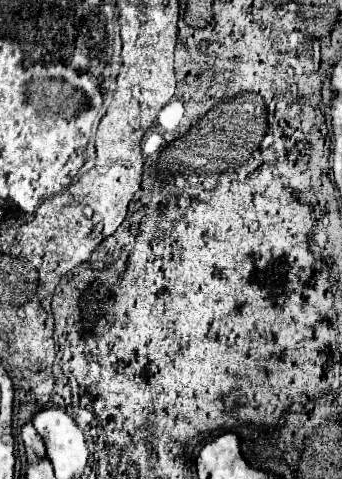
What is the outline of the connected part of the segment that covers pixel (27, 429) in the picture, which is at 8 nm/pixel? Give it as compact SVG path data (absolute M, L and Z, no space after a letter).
M24 423L24 425L22 425L20 435L22 435L24 445L26 445L26 447L32 447L32 451L34 451L34 455L36 455L36 457L44 457L44 455L46 455L44 441L42 441L42 437L38 435L38 431L34 429L34 425L32 425L32 423Z

